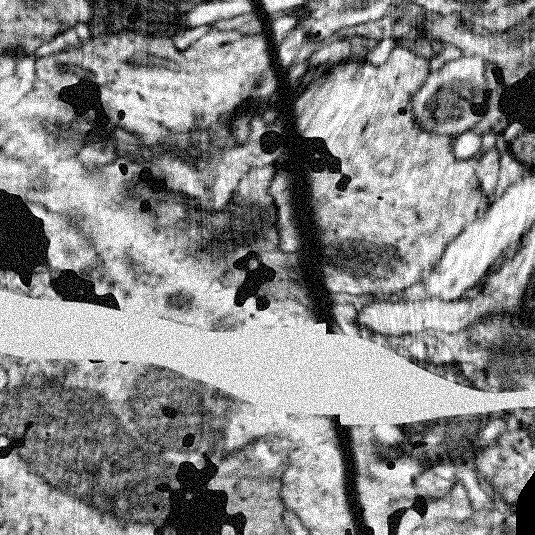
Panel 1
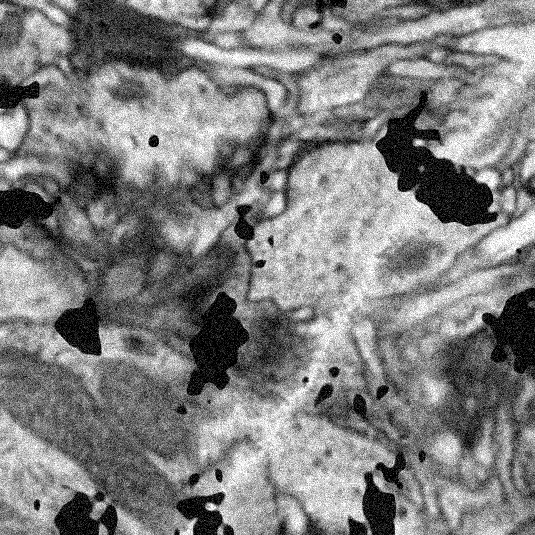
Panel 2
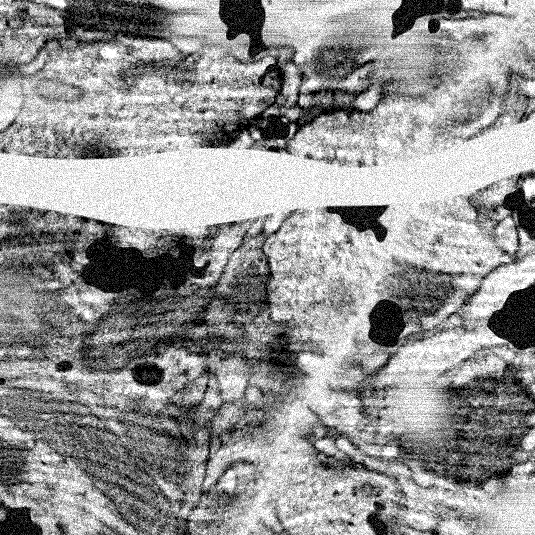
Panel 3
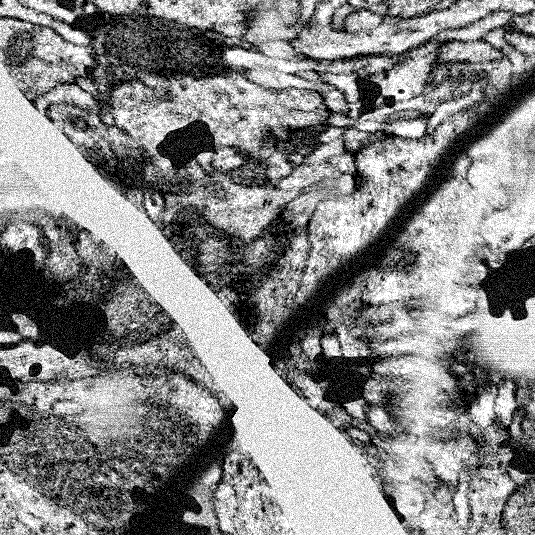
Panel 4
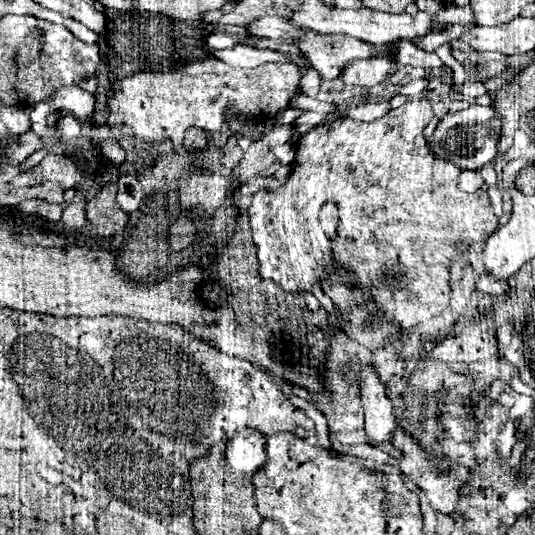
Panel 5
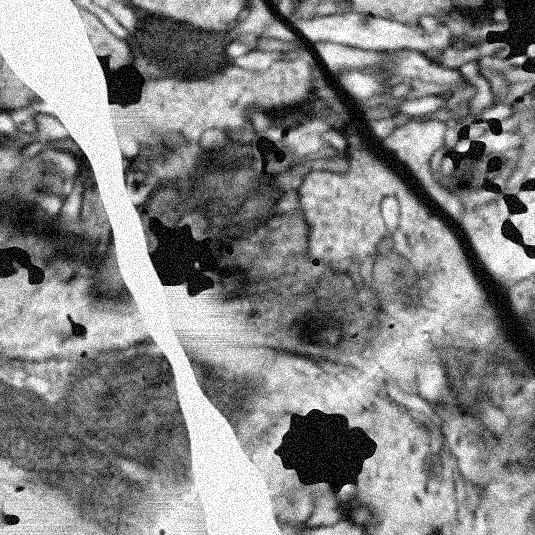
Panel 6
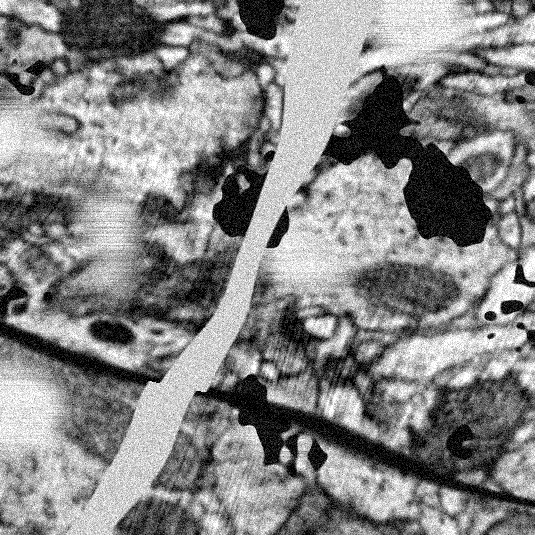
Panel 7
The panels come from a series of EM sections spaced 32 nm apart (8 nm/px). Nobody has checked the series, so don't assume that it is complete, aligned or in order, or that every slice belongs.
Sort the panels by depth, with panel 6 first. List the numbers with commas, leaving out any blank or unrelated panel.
6, 5, 4, 2, 1, 7, 3

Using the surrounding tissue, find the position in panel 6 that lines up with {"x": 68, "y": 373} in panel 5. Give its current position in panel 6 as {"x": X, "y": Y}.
{"x": 17, "y": 410}

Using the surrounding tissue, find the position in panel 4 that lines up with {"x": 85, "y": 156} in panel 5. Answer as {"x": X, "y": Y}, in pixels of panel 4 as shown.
{"x": 104, "y": 153}

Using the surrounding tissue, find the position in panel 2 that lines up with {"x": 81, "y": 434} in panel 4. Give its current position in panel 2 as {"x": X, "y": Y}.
{"x": 80, "y": 386}

